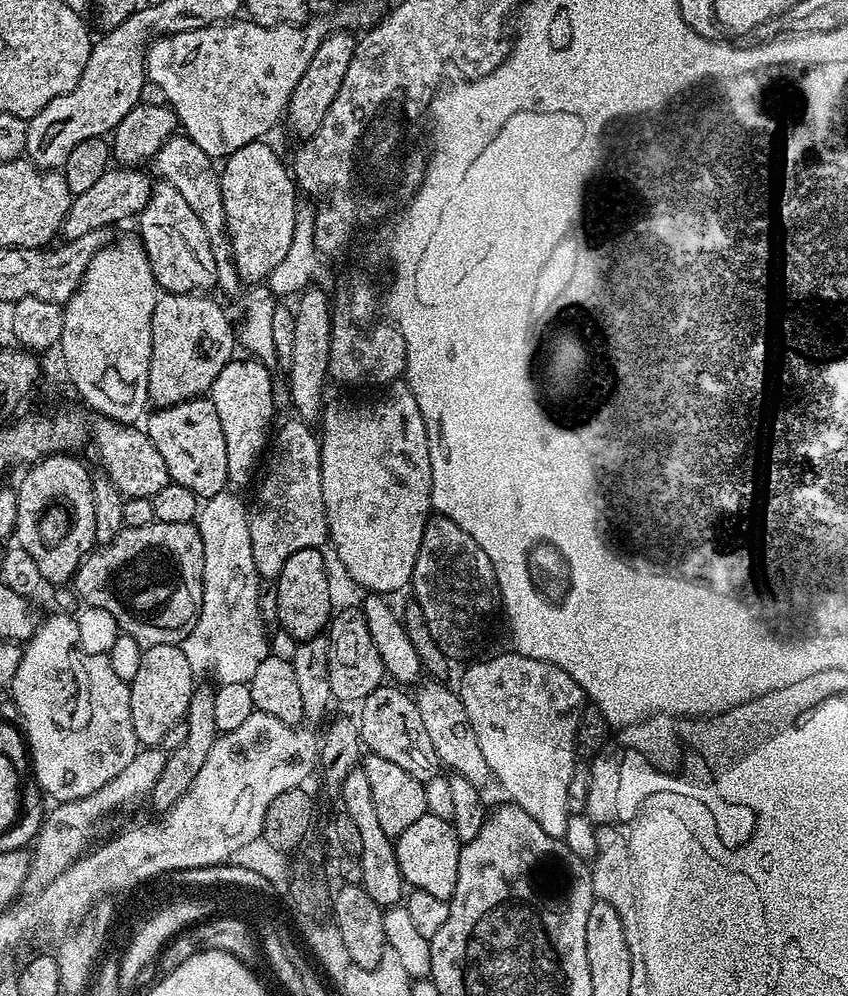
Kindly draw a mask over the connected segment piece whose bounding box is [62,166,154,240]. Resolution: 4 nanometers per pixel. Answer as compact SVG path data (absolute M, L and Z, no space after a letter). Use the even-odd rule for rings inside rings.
M112 166L109 167L106 174L102 174L102 178L98 178L98 182L94 182L94 186L90 186L90 190L86 190L86 194L78 194L72 197L72 208L68 212L68 217L64 219L64 227L62 236L64 240L73 240L74 238L82 238L82 234L93 232L99 228L108 228L112 224L120 224L123 220L139 217L140 211L148 204L148 199L152 196L153 177L146 173L140 172L136 166Z

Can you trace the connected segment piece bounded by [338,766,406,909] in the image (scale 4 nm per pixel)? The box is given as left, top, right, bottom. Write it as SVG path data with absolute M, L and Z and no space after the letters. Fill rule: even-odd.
M362 766L346 774L346 782L342 782L338 800L344 803L343 811L358 825L358 834L362 837L362 854L358 858L362 866L360 884L381 908L399 905L405 895L406 885L398 870L396 845L393 837L388 836L378 822L378 813L374 810L374 794L370 791L370 781L366 779L366 770Z

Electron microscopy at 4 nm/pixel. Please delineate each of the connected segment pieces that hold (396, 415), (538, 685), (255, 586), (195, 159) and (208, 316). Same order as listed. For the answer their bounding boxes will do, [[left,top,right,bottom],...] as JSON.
[[320,381,432,595],[458,650,586,838],[182,490,270,683],[154,134,242,296],[148,292,238,408]]

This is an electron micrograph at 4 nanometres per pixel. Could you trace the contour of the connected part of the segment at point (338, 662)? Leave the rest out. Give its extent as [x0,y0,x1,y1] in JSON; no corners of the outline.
[326,607,385,702]

